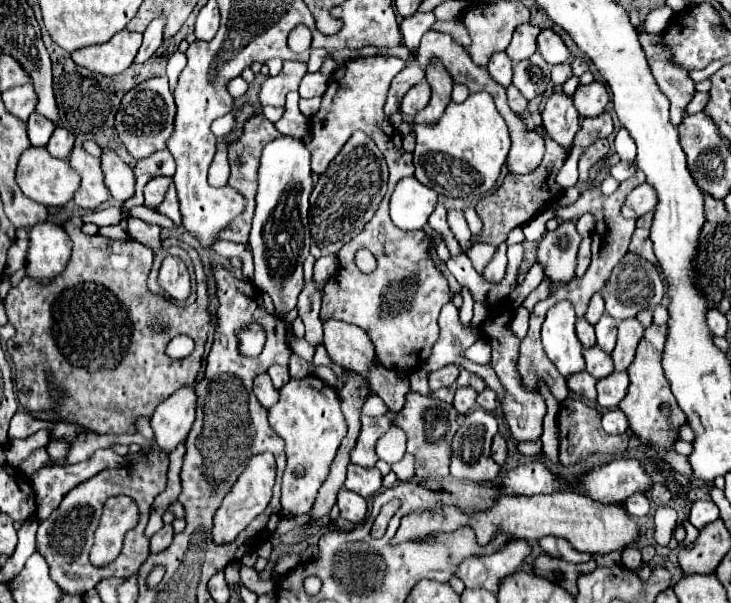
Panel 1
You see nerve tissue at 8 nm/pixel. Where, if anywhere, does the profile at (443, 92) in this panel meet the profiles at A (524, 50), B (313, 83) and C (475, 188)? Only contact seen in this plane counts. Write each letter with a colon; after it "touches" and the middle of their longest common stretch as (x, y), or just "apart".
A: apart
B: apart
C: touches (436, 120)

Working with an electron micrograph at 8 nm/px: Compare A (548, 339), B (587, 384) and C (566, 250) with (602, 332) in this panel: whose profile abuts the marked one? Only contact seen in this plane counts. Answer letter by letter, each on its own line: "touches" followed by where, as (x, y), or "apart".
A: apart
B: apart
C: apart

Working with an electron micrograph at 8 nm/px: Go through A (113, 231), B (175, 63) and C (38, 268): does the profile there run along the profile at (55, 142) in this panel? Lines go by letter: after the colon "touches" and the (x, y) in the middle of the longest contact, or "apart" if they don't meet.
A: apart
B: apart
C: apart

